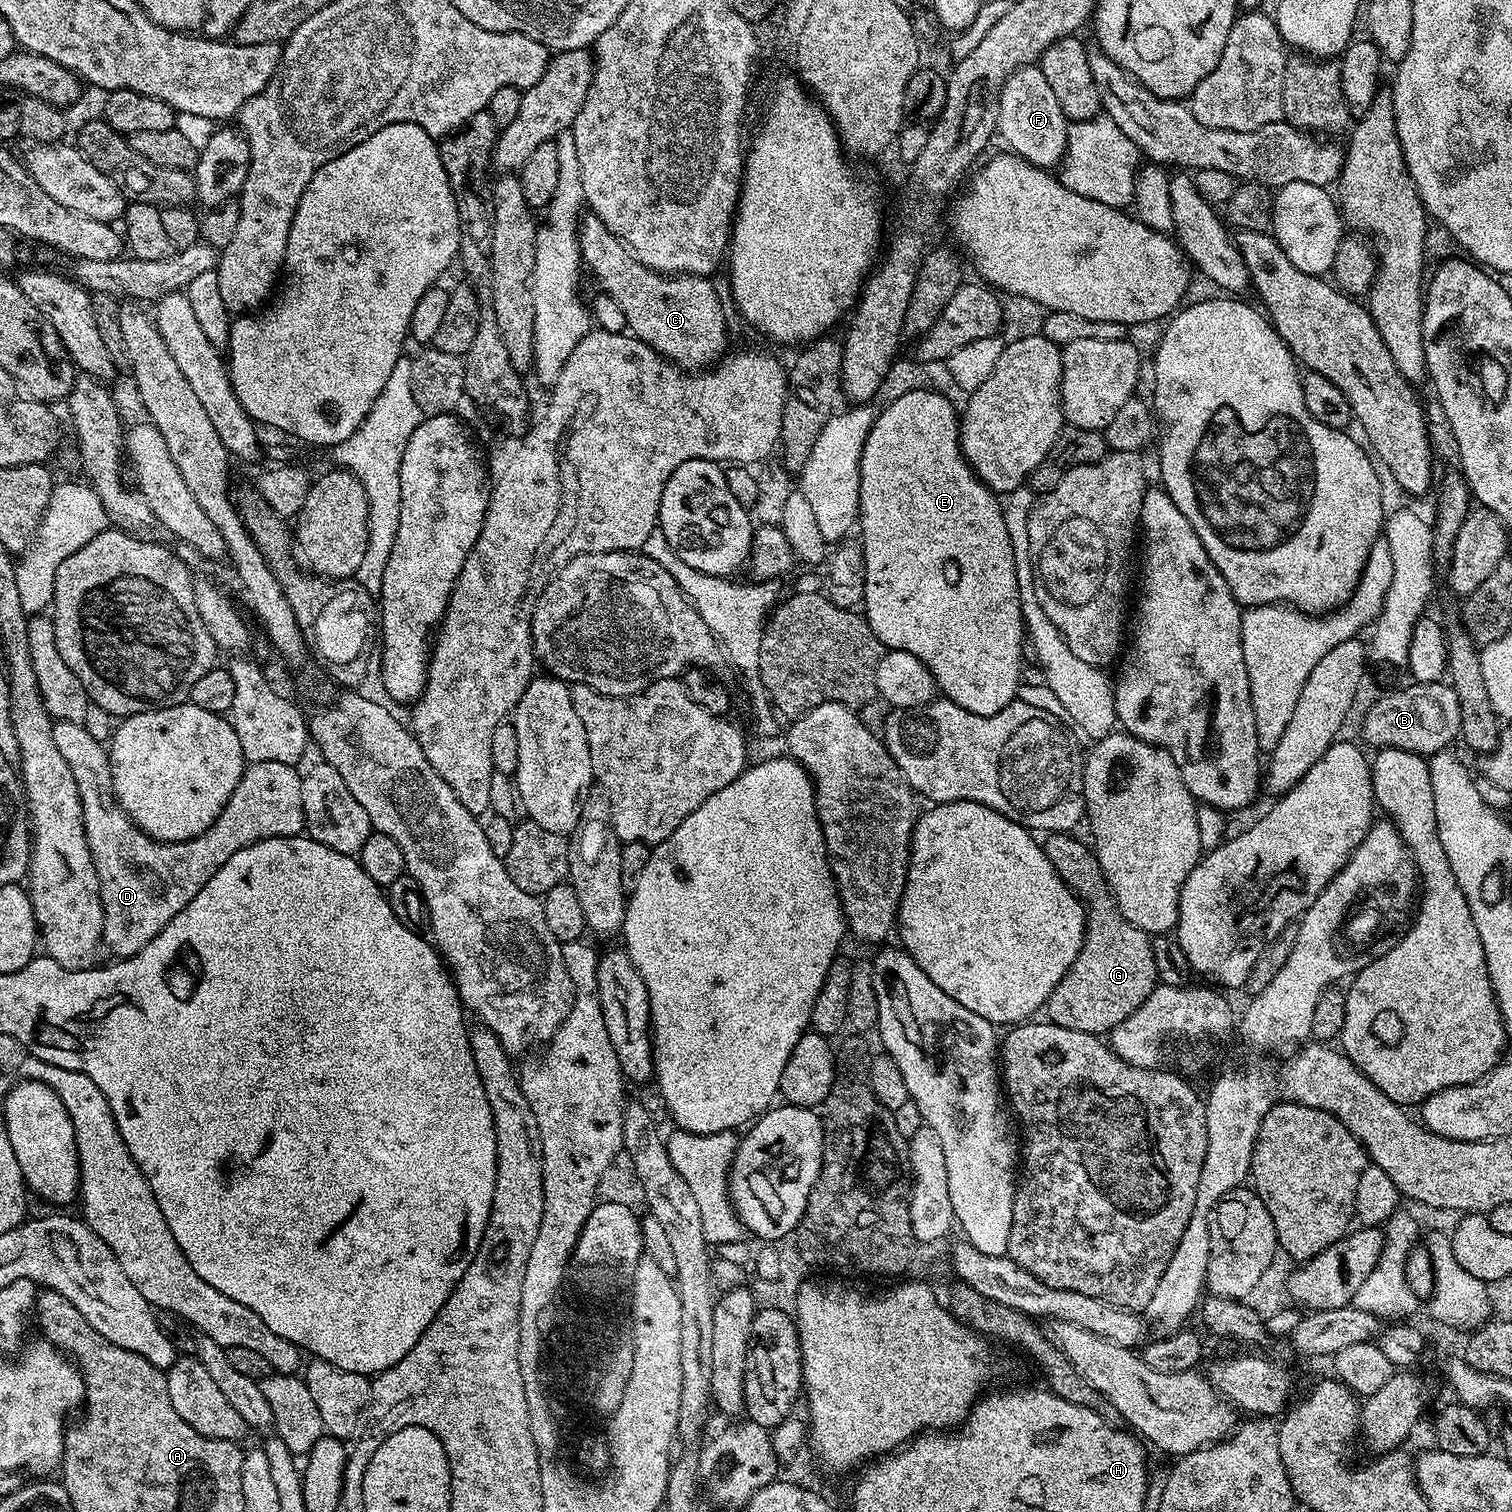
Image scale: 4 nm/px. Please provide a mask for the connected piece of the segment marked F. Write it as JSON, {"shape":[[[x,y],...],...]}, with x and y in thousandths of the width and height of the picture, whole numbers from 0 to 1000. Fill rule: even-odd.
{"shape":[[[680,42],[667,48],[664,55],[660,59],[658,67],[659,87],[664,92],[663,97],[671,101],[677,106],[688,111],[695,112],[700,109],[706,99],[706,77],[702,75],[702,70],[700,70],[700,65],[697,65],[697,60],[692,55],[692,50],[685,42]]]}

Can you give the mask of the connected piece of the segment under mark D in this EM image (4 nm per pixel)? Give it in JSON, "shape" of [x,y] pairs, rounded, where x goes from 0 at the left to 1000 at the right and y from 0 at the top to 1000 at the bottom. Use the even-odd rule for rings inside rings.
{"shape":[[[38,476],[35,478],[34,485],[36,485],[36,493],[38,493],[38,499],[41,499],[41,501],[44,501],[44,507],[46,507],[46,512],[49,512],[49,517],[52,520],[52,528],[54,530],[54,534],[54,544],[56,544],[56,549],[57,550],[57,557],[60,565],[62,567],[62,573],[65,578],[65,583],[66,584],[66,596],[67,597],[67,602],[69,603],[69,624],[68,626],[71,627],[77,634],[81,634],[83,632],[88,632],[91,631],[91,628],[94,628],[94,626],[97,626],[97,623],[102,621],[104,617],[106,616],[110,612],[115,607],[115,604],[118,604],[121,601],[124,599],[128,594],[128,591],[131,591],[131,589],[134,589],[134,586],[136,586],[136,583],[139,583],[139,581],[142,581],[142,578],[144,578],[144,575],[147,573],[149,573],[149,570],[152,570],[152,567],[155,567],[155,565],[157,565],[157,562],[160,562],[163,560],[165,560],[171,556],[176,554],[181,554],[182,553],[197,553],[202,550],[201,546],[201,536],[200,536],[200,520],[198,519],[200,513],[194,506],[187,505],[184,503],[171,503],[169,505],[165,505],[162,507],[161,511],[159,513],[157,520],[155,520],[155,525],[152,525],[152,528],[149,530],[149,533],[147,536],[147,538],[144,538],[144,541],[140,544],[138,548],[132,553],[129,553],[125,556],[120,557],[107,557],[102,555],[101,553],[97,552],[93,548],[91,547],[85,540],[79,532],[77,531],[74,525],[74,510],[73,509],[73,504],[71,503],[71,495],[65,488],[62,488],[60,486],[60,483],[56,481],[55,478],[50,479],[46,476]]]}

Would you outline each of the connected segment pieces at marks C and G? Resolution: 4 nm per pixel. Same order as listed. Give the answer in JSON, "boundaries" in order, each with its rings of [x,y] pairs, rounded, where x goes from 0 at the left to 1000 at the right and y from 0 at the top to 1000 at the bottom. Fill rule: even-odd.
{"boundaries":[[[[389,142],[383,146],[384,171],[390,179],[394,182],[396,192],[403,194],[413,208],[415,219],[427,229],[438,235],[440,238],[450,245],[466,245],[473,241],[479,235],[479,229],[481,228],[481,214],[479,212],[479,201],[474,194],[470,185],[465,183],[454,183],[452,181],[440,181],[431,180],[415,161],[408,159],[396,144]]],[[[696,550],[691,552],[689,556],[690,564],[694,567],[694,573],[700,575],[702,583],[708,590],[712,591],[714,597],[717,599],[717,622],[714,626],[713,634],[708,639],[708,642],[697,652],[692,665],[692,674],[700,679],[705,679],[705,681],[716,681],[723,684],[733,684],[736,680],[739,680],[742,675],[747,673],[758,660],[763,655],[766,650],[765,637],[763,636],[763,628],[762,628],[762,619],[760,617],[753,615],[742,604],[731,581],[729,578],[729,573],[726,570],[724,563],[719,558],[717,558],[712,554],[712,552],[706,550]]]]}

